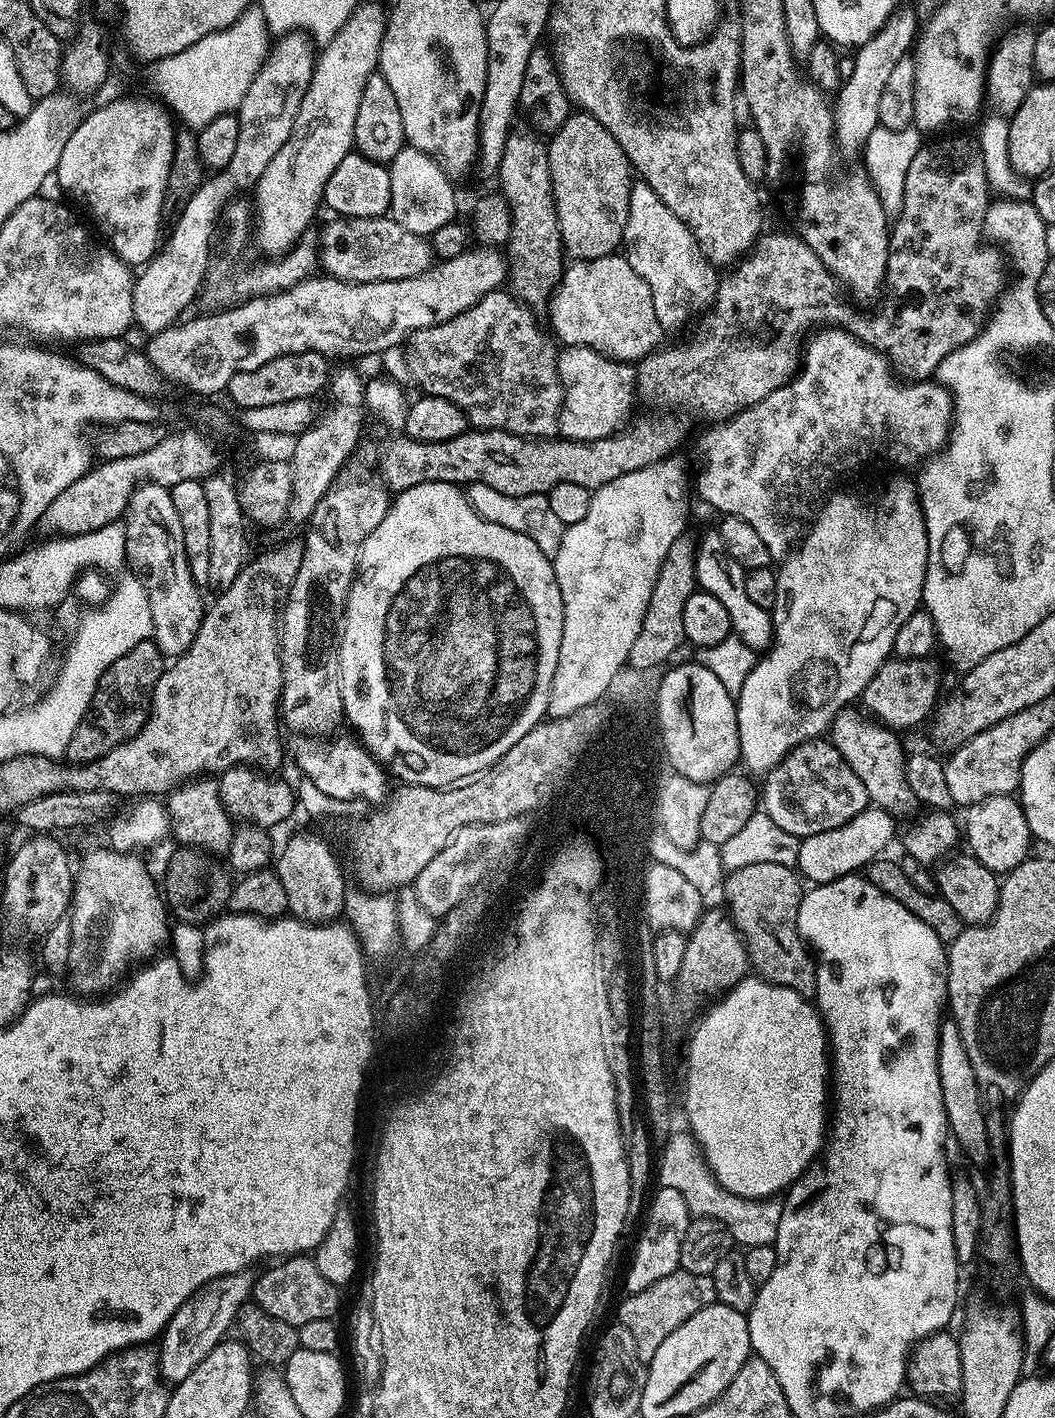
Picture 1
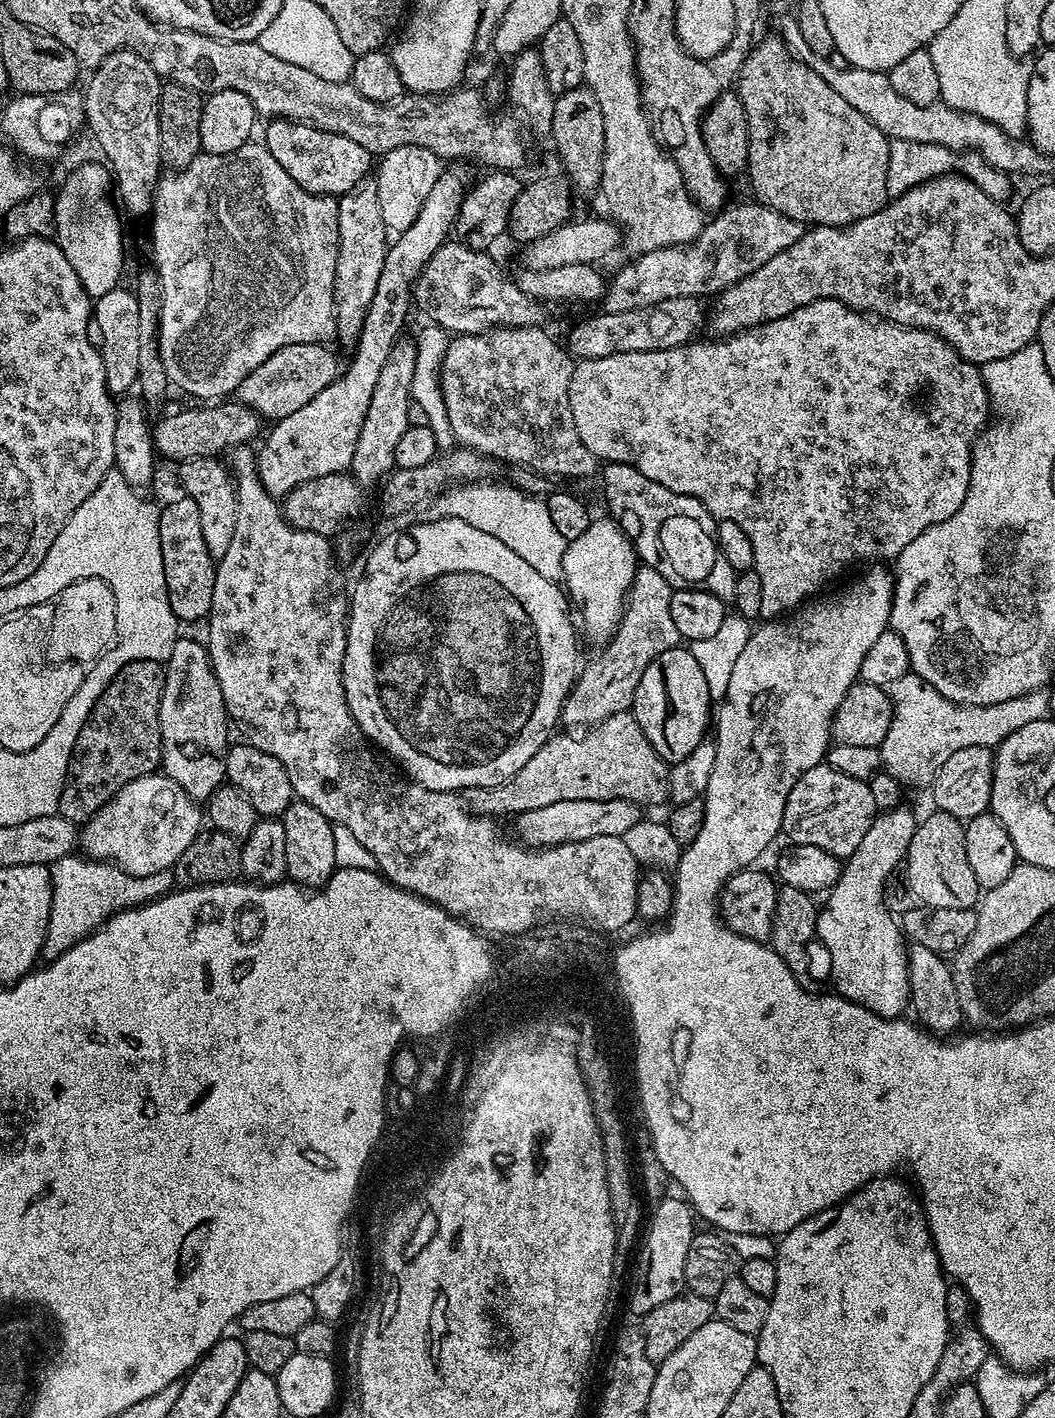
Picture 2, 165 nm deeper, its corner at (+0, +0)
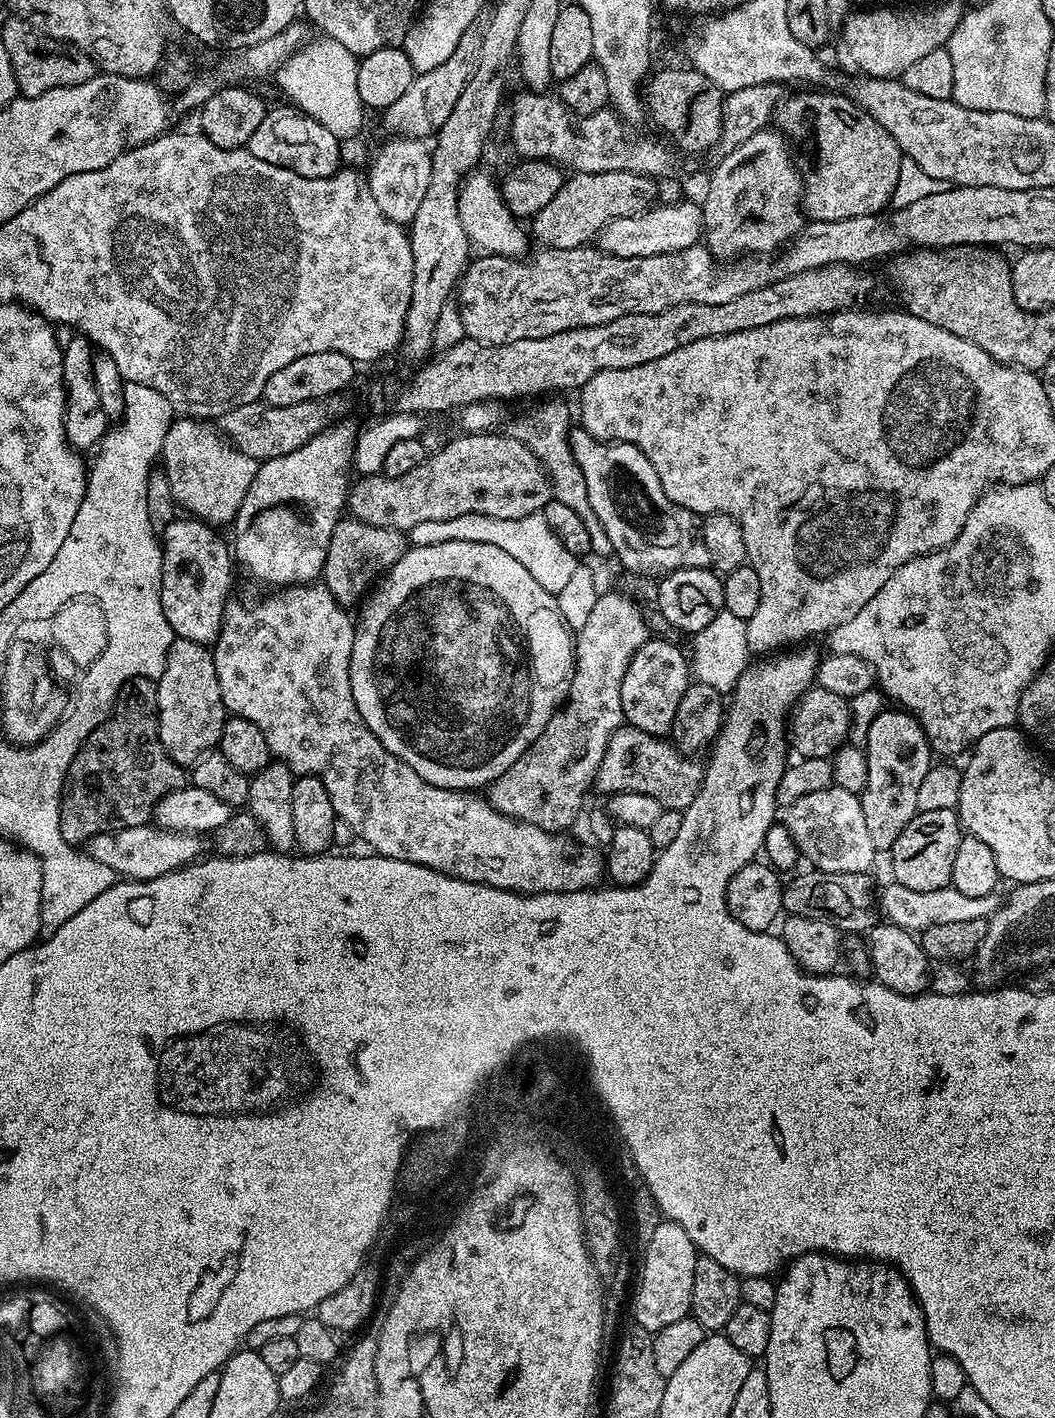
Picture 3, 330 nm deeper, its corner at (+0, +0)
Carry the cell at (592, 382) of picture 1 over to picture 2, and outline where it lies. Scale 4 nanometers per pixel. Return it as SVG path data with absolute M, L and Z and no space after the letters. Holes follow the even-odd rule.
M819 300L819 301L818 301L818 302L810 302L810 303L809 303L809 304L807 304L807 305L806 305L806 306L802 306L802 307L801 307L801 308L796 308L796 309L794 309L794 311L793 311L793 312L791 312L791 313L790 313L790 314L786 314L786 315L785 315L785 316L783 316L783 317L782 317L782 318L778 318L778 319L777 319L777 320L771 320L771 321L770 321L770 322L766 322L766 323L765 323L765 324L760 324L760 325L758 325L758 326L757 326L757 327L756 327L756 328L747 328L747 329L746 329L746 331L745 331L745 332L738 332L738 333L736 333L736 335L735 335L735 336L730 336L730 337L727 337L727 338L720 338L720 339L717 339L717 340L716 340L716 341L715 341L715 342L712 342L712 343L716 343L716 344L696 344L696 343L697 343L697 342L689 342L689 343L686 343L686 344L683 344L683 345L682 345L682 346L678 346L678 347L677 347L677 348L667 348L667 349L666 349L666 350L654 350L654 351L653 351L653 352L615 352L615 353L614 353L614 354L610 354L610 355L609 355L609 356L607 356L607 357L606 357L606 358L594 358L594 359L593 359L593 360L581 360L581 361L579 361L579 363L577 363L577 364L576 364L576 365L575 365L575 367L573 367L573 369L572 369L572 377L571 377L571 378L570 378L570 390L569 390L569 391L568 391L568 397L569 397L569 398L570 398L570 414L574 414L574 430L578 430L578 438L582 438L582 446L586 446L586 450L590 450L590 454L591 454L591 455L592 455L592 456L595 456L595 457L596 457L596 459L597 459L597 461L600 461L600 462L607 462L607 463L610 463L610 464L629 464L629 465L630 465L630 466L634 466L634 467L635 467L635 468L636 468L636 469L637 469L637 470L638 470L638 473L640 473L640 474L642 474L642 475L645 475L645 476L646 476L646 478L648 478L648 479L649 479L649 480L651 480L651 481L652 481L652 482L658 482L658 485L659 485L659 486L664 486L664 487L665 487L665 488L667 488L667 490L672 490L672 491L674 491L674 492L675 492L675 494L682 494L682 495L689 495L689 496L690 496L690 498L696 498L696 499L697 499L697 500L698 500L698 502L700 502L700 503L702 503L702 504L704 504L704 506L705 506L705 509L706 509L706 510L707 510L707 511L708 511L708 513L709 513L709 514L710 514L710 515L712 515L712 516L713 516L713 517L715 517L715 519L716 519L716 520L717 520L717 521L722 521L722 520L729 520L729 521L730 521L730 522L734 522L734 526L738 526L738 527L739 527L739 528L740 528L740 529L741 529L741 530L742 530L742 534L746 534L746 538L750 538L750 546L754 546L754 570L755 570L755 572L756 572L756 573L757 573L757 574L758 574L758 578L762 578L762 610L761 610L761 611L760 611L760 614L761 614L761 617L764 617L764 618L780 618L780 617L783 617L783 616L784 616L784 615L785 615L785 614L788 614L788 613L791 613L791 612L792 612L792 611L793 611L793 610L795 610L795 609L797 609L797 608L799 608L799 607L800 607L800 605L801 605L801 604L803 604L803 603L805 603L805 602L807 602L807 601L809 601L809 600L811 600L811 599L813 599L813 597L815 597L815 596L816 596L816 595L817 595L817 593L819 593L819 592L820 592L820 591L821 591L821 589L823 589L823 588L820 588L820 587L822 587L822 586L823 586L823 584L824 584L824 583L826 583L826 582L827 582L827 580L836 580L836 579L838 579L838 578L839 578L839 576L840 576L840 575L842 575L842 574L843 574L843 572L844 572L844 571L846 571L846 570L847 570L847 568L848 568L848 567L850 567L850 566L851 566L851 564L852 564L852 563L854 563L854 562L855 562L855 560L872 560L872 561L868 561L868 562L892 562L892 561L895 561L895 559L896 559L896 557L897 557L897 556L900 556L900 555L901 555L901 554L902 554L902 550L906 550L906 546L910 546L910 542L914 542L914 538L918 538L918 534L922 534L922 533L923 533L923 532L925 532L925 531L926 531L926 529L928 529L928 527L929 527L929 526L930 526L930 525L932 525L932 524L937 524L937 523L938 523L938 522L946 522L946 518L950 518L950 517L951 517L951 516L953 516L953 515L954 515L954 514L958 514L958 506L962 506L962 502L963 502L963 501L964 501L964 499L965 499L965 498L966 498L966 490L967 490L967 489L968 489L968 487L969 487L969 486L970 486L970 470L971 470L971 469L972 469L972 445L973 445L973 444L975 444L975 442L976 442L976 438L977 438L977 436L979 436L979 435L980 435L980 433L981 433L981 432L983 432L983 431L984 431L984 429L985 429L985 427L986 427L986 425L987 425L987 424L988 424L988 423L989 423L989 420L990 420L990 405L989 405L989 403L988 403L988 391L987 391L987 390L986 390L986 386L985 386L985 385L984 385L984 380L983 380L983 379L982 379L982 378L981 378L981 376L980 376L980 368L979 368L979 367L977 367L977 365L974 365L974 364L972 364L972 363L971 363L971 362L969 362L969 361L968 361L968 360L964 360L964 359L962 359L962 357L960 357L960 356L959 356L959 355L958 355L958 353L956 353L956 352L955 352L955 351L954 351L954 349L953 349L953 348L952 348L952 347L950 347L950 346L949 346L949 345L948 345L948 344L947 344L947 343L946 343L946 341L944 341L944 339L943 339L943 338L941 338L941 336L937 336L937 335L936 335L936 333L934 333L934 332L923 332L923 331L922 331L922 330L921 330L921 328L906 328L906 327L904 327L904 325L903 325L903 324L893 324L893 323L891 323L891 322L889 322L889 321L887 321L887 320L885 320L885 319L883 319L883 318L873 318L873 317L872 317L872 316L871 316L871 315L868 315L868 314L865 314L865 313L862 313L862 312L856 312L856 311L854 311L854 310L853 310L853 309L852 309L852 308L847 308L847 307L846 307L846 306L845 306L845 304L843 304L843 303L842 303L842 302L838 302L838 301L837 301L837 300Z

